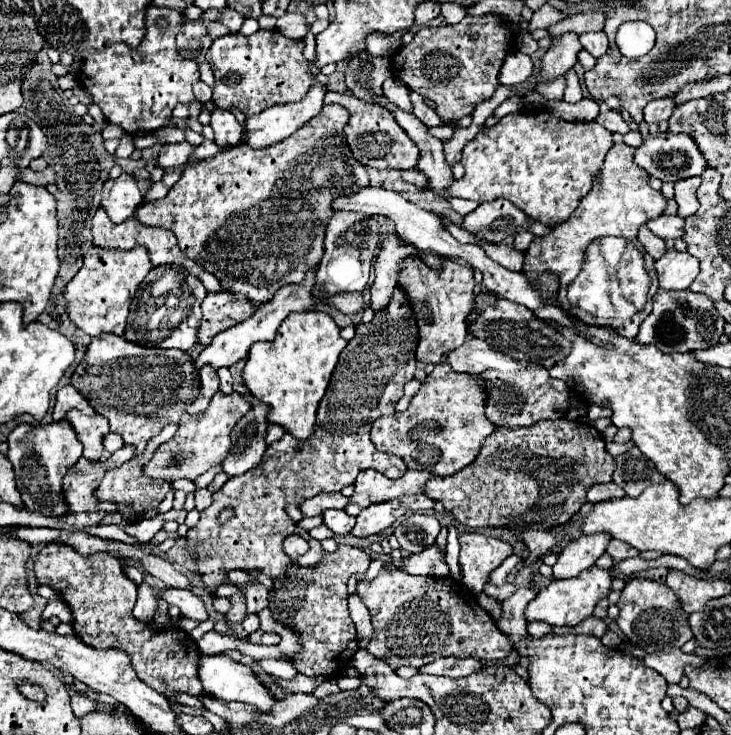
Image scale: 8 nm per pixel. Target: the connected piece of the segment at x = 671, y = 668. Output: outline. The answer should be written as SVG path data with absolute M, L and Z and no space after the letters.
M669 650L669 652L643 656L643 666L657 670L667 680L667 684L679 684L679 680L685 674L687 664L695 666L695 668L703 668L707 664L707 660L699 658L695 654L685 654L683 650Z

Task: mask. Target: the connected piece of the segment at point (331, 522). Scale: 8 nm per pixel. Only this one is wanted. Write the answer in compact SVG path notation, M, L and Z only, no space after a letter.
M327 510L321 514L323 524L333 532L333 534L349 534L351 528L355 526L355 518L347 516L345 510Z

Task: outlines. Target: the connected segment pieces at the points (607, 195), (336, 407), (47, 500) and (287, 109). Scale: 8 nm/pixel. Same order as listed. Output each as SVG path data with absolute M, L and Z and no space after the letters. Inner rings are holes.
M615 144L605 156L599 186L593 188L593 192L581 200L581 204L575 208L575 212L569 216L567 222L553 226L547 236L535 236L525 252L523 272L531 284L535 284L537 278L545 272L551 272L559 278L557 300L561 308L571 309L565 288L579 274L579 266L583 264L583 250L589 242L601 236L621 236L637 246L639 226L661 216L665 210L665 196L649 186L649 174L645 170L639 170L639 166L635 166L633 154L635 148L629 148L627 144Z
M397 286L391 302L385 310L377 312L373 316L373 322L369 324L355 324L355 338L349 340L347 348L341 352L341 358L333 370L327 394L323 396L323 402L319 404L319 420L317 420L317 428L315 434L311 438L307 438L307 442L299 442L295 438L291 438L291 434L285 434L283 440L277 442L277 460L265 460L261 462L257 468L249 470L247 474L239 476L239 478L229 478L225 482L225 486L213 494L213 504L201 512L201 520L195 528L191 528L185 536L185 550L189 552L189 556L195 560L197 570L201 572L199 576L203 578L203 582L207 584L209 592L215 594L219 584L227 582L227 570L245 570L245 568L259 568L263 574L267 574L269 578L277 578L279 574L283 574L287 570L289 564L289 556L283 552L283 540L291 534L303 536L309 542L309 550L307 554L303 554L299 558L301 566L315 566L315 562L319 562L319 558L323 556L323 548L319 540L313 540L309 536L309 532L305 532L303 528L299 528L287 514L285 514L285 504L293 502L293 504L301 504L305 498L315 496L319 492L339 492L345 486L353 484L357 474L361 470L377 470L381 474L385 474L387 478L399 478L405 474L407 466L399 456L387 454L387 452L379 452L373 442L369 440L369 432L373 422L383 416L383 414L393 414L395 412L395 404L401 400L403 396L403 386L413 380L415 374L415 350L417 350L417 342L419 342L419 330L415 324L415 318L411 314L411 304L407 294ZM231 508L235 512L235 516L227 522L217 522L217 516L225 510Z
M51 422L51 424L19 424L9 434L9 462L13 464L17 490L21 492L23 504L29 512L39 512L45 516L65 516L69 514L65 496L63 496L63 476L73 470L75 462L81 458L83 446L75 438L75 430L71 424L65 422Z
M315 84L299 102L269 106L261 114L251 116L245 124L249 132L247 144L255 148L263 148L285 140L321 112L325 94L327 94L327 86Z

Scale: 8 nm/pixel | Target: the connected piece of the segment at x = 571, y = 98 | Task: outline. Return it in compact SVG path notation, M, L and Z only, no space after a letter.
M569 70L569 74L565 74L565 80L567 80L567 88L565 88L563 100L565 102L579 102L583 98L583 94L581 94L581 86L579 86L575 70Z

